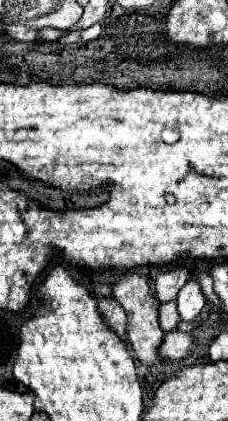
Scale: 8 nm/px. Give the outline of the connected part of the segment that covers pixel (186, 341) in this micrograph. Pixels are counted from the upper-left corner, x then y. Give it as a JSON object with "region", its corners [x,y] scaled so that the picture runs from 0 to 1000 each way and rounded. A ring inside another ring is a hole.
{"region":[[[750,786],[724,796],[715,819],[697,824],[697,838],[706,848],[732,848],[750,857],[785,857],[829,843],[829,834],[846,829],[846,815],[855,815],[855,800],[838,791]]]}

